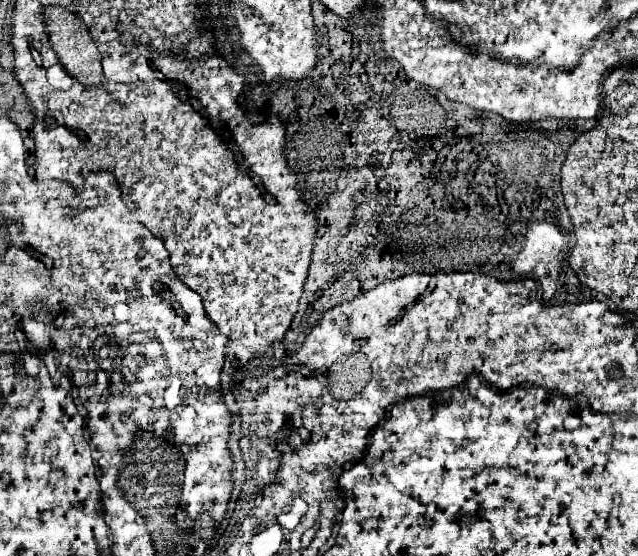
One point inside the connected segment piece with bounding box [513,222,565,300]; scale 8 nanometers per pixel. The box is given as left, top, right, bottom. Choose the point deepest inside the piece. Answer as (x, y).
(540, 255)

